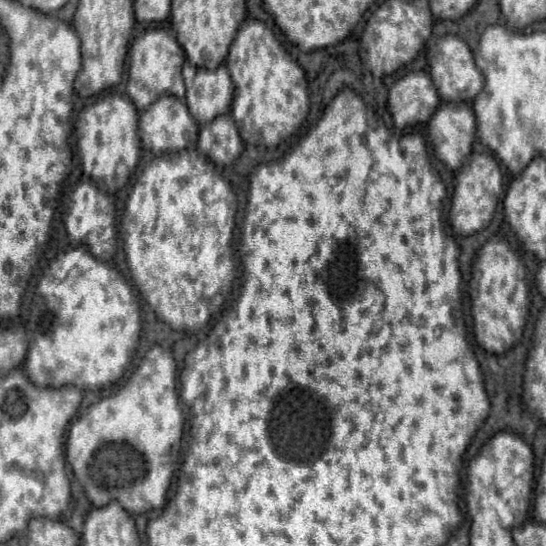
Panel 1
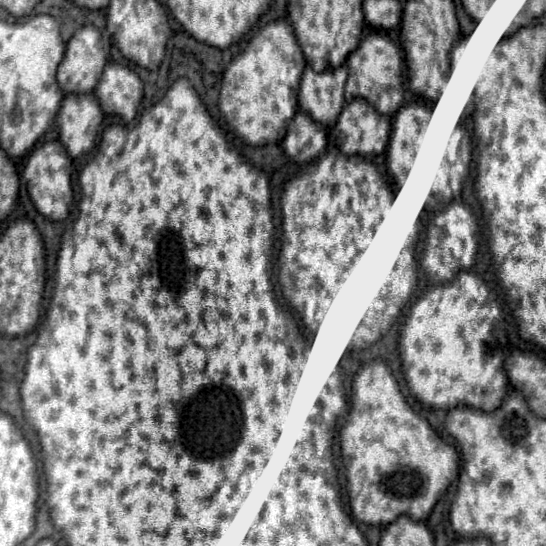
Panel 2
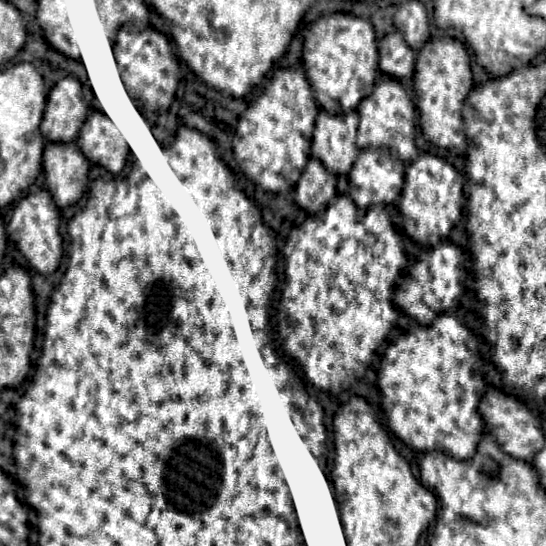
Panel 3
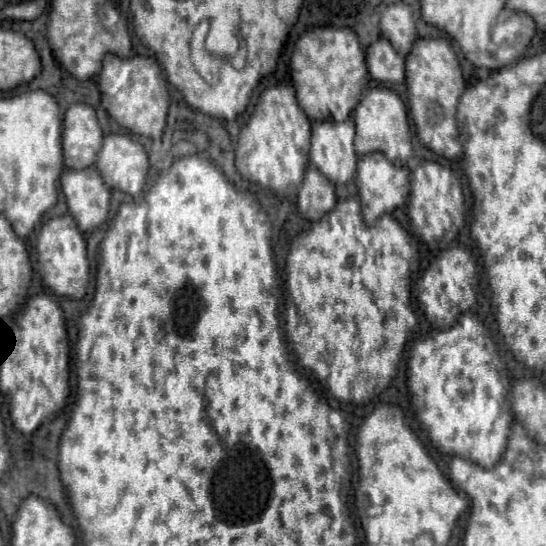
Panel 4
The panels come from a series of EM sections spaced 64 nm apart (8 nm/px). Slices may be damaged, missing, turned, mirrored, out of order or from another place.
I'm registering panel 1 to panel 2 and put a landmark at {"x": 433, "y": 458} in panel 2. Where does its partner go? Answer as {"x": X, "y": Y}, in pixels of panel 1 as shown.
{"x": 91, "y": 440}

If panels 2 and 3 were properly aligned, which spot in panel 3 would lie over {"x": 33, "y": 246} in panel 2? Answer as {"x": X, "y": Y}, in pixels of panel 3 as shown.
{"x": 22, "y": 298}

